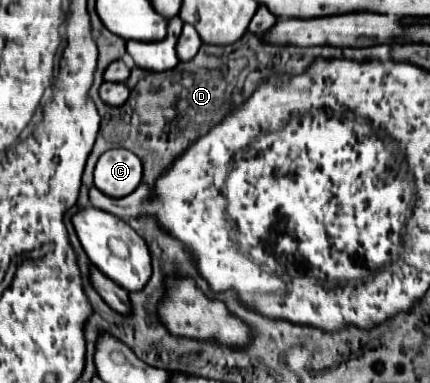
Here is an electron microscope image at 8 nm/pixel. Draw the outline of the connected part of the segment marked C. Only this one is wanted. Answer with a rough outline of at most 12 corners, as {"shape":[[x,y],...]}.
{"shape":[[125,148],[107,150],[95,186],[127,196],[141,184],[141,160]]}

